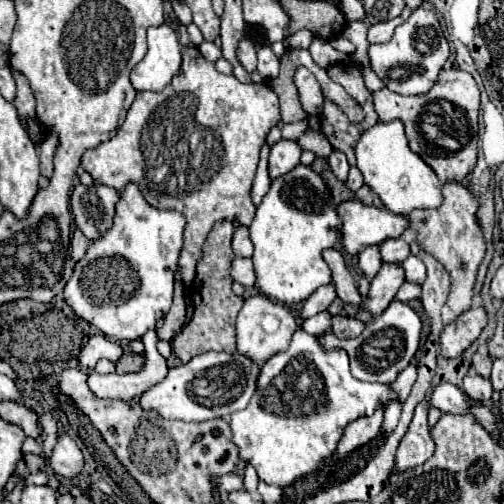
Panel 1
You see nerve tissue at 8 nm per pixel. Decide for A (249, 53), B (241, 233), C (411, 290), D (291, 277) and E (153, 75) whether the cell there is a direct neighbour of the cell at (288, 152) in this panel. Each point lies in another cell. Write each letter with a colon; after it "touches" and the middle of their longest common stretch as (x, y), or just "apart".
A: apart
B: apart
C: apart
D: touches (287, 172)
E: apart

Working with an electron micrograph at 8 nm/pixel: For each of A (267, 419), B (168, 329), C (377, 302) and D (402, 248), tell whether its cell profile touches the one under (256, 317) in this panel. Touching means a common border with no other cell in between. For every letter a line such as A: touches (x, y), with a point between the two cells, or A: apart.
A: touches (286, 349)
B: apart
C: apart
D: apart

